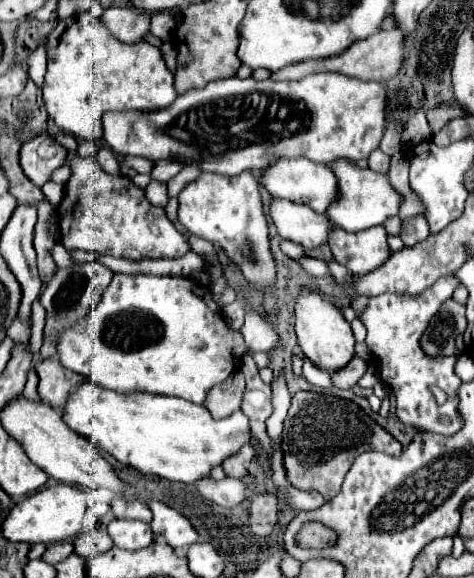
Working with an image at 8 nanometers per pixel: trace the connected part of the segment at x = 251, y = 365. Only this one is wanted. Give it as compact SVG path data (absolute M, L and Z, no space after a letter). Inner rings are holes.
M251 355L242 358L239 370L244 374L246 381L245 397L243 397L243 413L251 421L253 435L263 443L265 451L269 449L269 437L265 433L265 421L271 415L271 387L261 381L259 369Z

